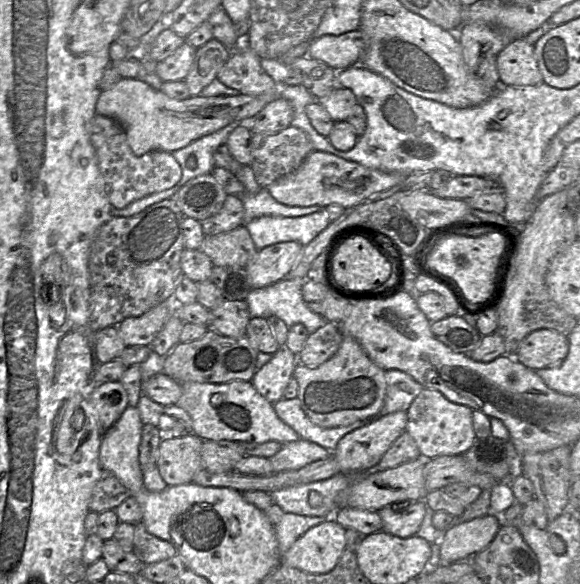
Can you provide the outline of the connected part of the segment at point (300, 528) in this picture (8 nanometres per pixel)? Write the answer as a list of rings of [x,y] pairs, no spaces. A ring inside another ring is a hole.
[[[284,513],[280,522],[275,525],[275,533],[280,549],[281,562],[282,562],[282,555],[287,552],[287,550],[294,544],[294,542],[298,538],[300,538],[305,532],[307,532],[312,527],[323,523],[327,519],[328,518],[326,517],[314,517],[314,516],[298,515],[294,513]]]

